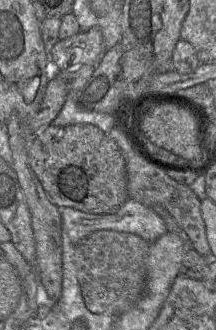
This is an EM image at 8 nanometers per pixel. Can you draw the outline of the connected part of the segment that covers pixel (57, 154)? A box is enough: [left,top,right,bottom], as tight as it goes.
[27,124,129,215]

